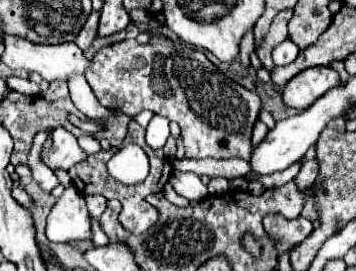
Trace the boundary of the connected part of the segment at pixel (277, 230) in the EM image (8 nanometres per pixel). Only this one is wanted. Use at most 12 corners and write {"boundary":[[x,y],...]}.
{"boundary":[[281,214],[263,218],[265,232],[279,242],[279,254],[303,242],[313,222]]}

